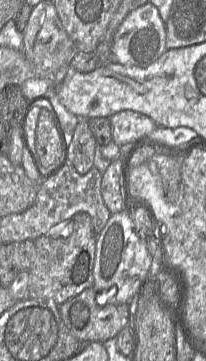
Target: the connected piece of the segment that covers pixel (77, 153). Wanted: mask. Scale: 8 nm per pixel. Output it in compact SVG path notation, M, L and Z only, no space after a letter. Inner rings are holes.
M80 119L75 127L73 138L67 148L68 165L73 166L81 175L94 167L97 141L87 120Z

